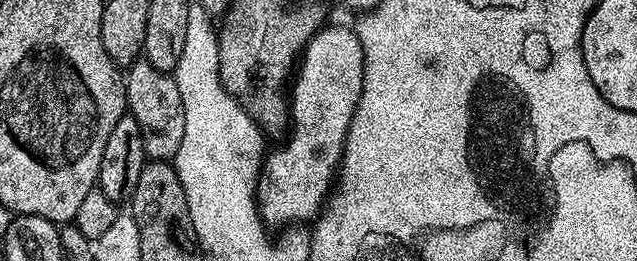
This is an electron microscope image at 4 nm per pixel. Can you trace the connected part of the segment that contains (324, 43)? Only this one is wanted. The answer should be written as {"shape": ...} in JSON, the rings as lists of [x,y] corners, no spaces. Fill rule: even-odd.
{"shape":[[[326,24],[310,37],[310,43],[306,45],[297,63],[292,93],[288,98],[291,123],[288,127],[288,137],[285,139],[287,142],[279,150],[271,149],[265,155],[262,174],[258,180],[258,208],[262,211],[262,221],[267,227],[290,228],[295,224],[302,224],[298,222],[309,223],[317,219],[336,182],[336,171],[342,161],[342,141],[346,139],[350,121],[356,112],[356,104],[360,100],[363,68],[364,52],[360,48],[357,34],[349,25]]]}

